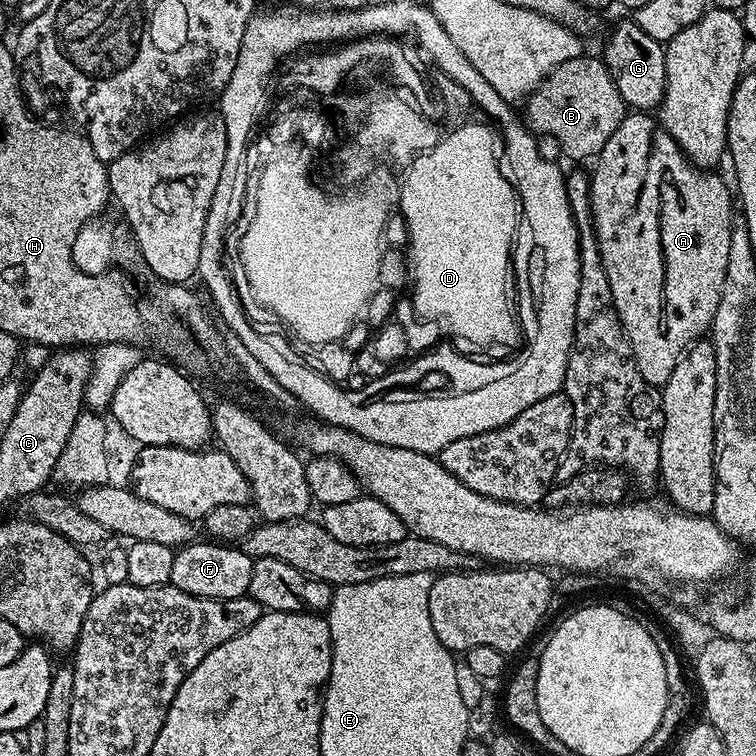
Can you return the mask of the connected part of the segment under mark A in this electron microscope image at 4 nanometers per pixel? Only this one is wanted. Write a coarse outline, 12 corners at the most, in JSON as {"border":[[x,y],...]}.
{"border":[[629,111],[592,226],[638,374],[712,327],[734,192]]}

